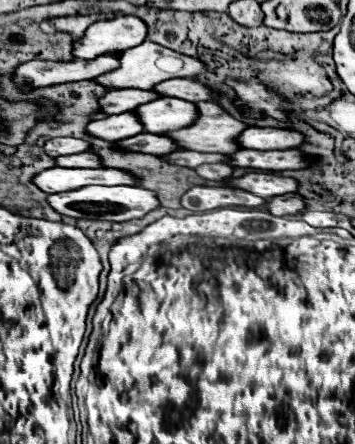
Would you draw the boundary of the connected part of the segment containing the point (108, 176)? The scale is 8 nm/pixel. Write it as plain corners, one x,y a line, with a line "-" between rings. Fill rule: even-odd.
50,167
38,175
34,175
32,183
40,187
44,193
60,193
72,191
86,185
134,185
136,179
130,173
120,169
62,169

